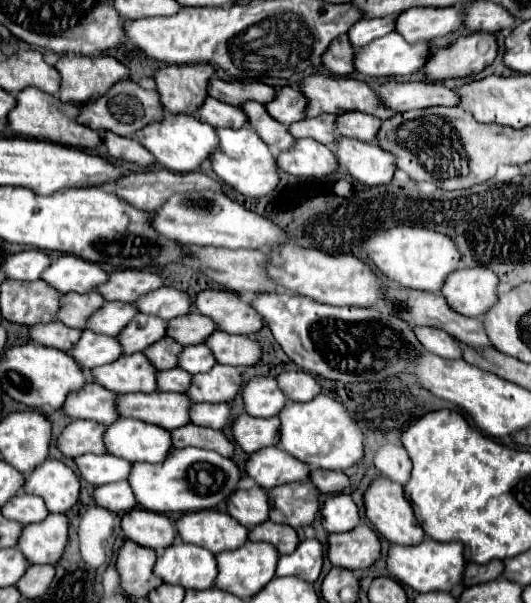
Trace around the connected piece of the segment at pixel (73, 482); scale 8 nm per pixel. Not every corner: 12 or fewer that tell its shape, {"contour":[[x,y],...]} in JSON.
{"contour":[[45,460],[23,484],[49,512],[79,500],[79,478],[61,460]]}

